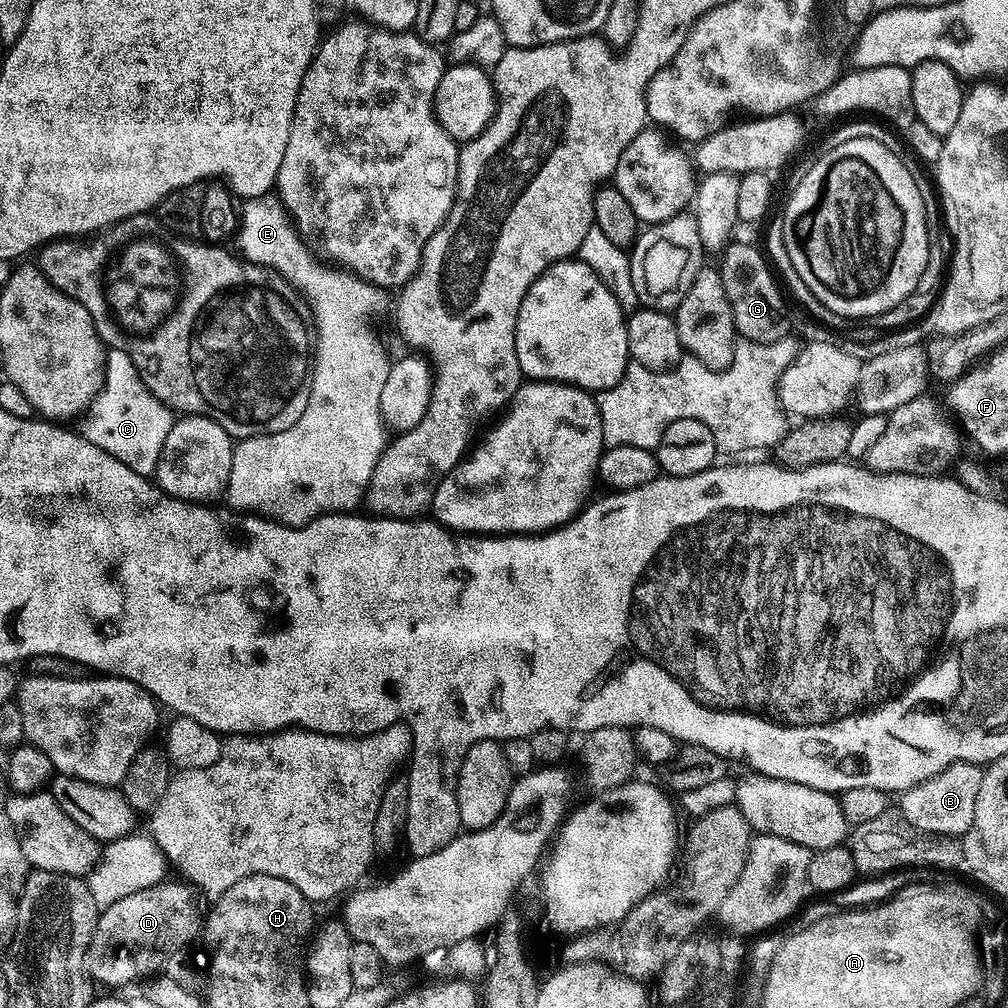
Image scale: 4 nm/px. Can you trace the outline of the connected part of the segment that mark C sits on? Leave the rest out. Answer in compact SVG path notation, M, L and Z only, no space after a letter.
M109 347L104 362L104 385L92 399L83 420L82 434L94 442L94 446L106 450L106 454L114 454L114 458L126 462L130 470L151 477L163 448L166 426L173 423L174 413L144 385L137 361L132 361L131 354L124 348Z

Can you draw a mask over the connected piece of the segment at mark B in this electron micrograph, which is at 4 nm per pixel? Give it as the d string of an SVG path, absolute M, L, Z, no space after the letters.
M951 764L938 774L918 782L899 793L898 811L901 816L923 832L943 836L963 837L974 822L974 802L978 802L978 789L982 786L984 768L978 764Z

